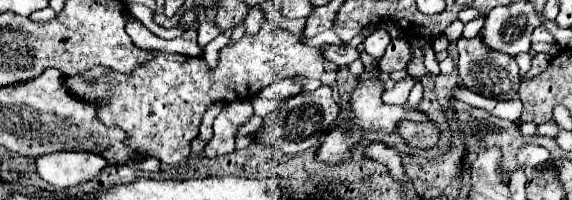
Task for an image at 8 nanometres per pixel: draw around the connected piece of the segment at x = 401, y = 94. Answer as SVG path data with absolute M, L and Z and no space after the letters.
M411 76L399 80L399 82L393 86L393 90L385 90L385 92L383 92L383 102L385 102L385 104L399 104L399 106L403 106L403 104L407 102L409 92L411 92L414 84L415 80L411 78Z

